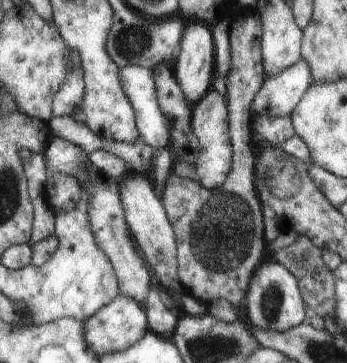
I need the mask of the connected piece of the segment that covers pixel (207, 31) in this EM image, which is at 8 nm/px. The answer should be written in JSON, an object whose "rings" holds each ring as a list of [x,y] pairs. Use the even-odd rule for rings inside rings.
{"rings":[[[193,23],[185,29],[181,39],[181,53],[177,57],[177,65],[173,75],[185,93],[185,101],[189,107],[199,103],[203,95],[213,87],[217,69],[215,59],[215,39],[213,27],[203,23]]]}

